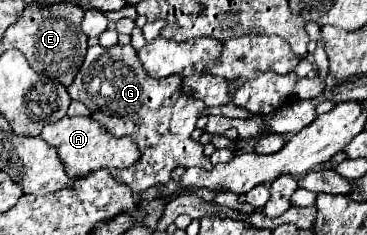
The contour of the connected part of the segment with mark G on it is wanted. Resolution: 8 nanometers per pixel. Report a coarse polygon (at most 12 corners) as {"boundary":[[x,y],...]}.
{"boundary":[[131,45],[89,47],[67,91],[139,161],[109,171],[137,205],[175,167],[213,167],[205,105]]}

